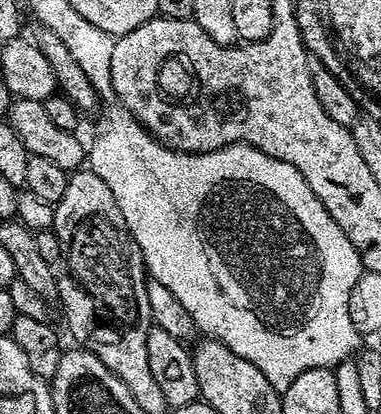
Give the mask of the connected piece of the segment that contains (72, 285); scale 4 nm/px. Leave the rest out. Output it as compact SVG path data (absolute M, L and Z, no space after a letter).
M74 171L70 173L70 182L65 189L64 195L54 206L54 234L58 236L58 241L62 245L62 261L64 262L64 272L61 274L58 283L58 301L66 309L95 309L96 311L106 310L106 301L102 297L94 297L86 285L82 285L82 277L74 273L74 237L78 237L78 229L82 225L90 225L90 221L106 221L114 233L122 233L126 241L134 241L130 229L124 223L124 215L116 203L116 195L108 191L108 183L100 179L100 175L89 171Z

